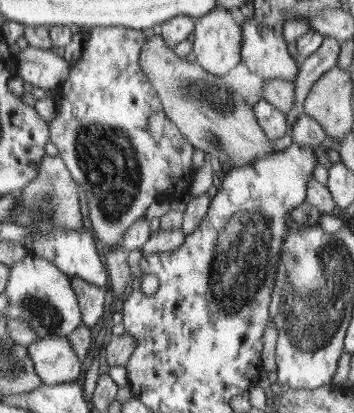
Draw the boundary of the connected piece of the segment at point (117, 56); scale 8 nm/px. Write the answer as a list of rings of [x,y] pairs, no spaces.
[[[124,26],[89,28],[81,57],[73,64],[67,80],[56,93],[57,117],[49,127],[58,155],[72,171],[76,184],[85,192],[89,227],[99,240],[101,253],[121,245],[122,236],[134,222],[145,216],[145,210],[157,200],[157,196],[167,194],[171,184],[181,178],[187,188],[189,178],[195,172],[191,164],[193,146],[163,112],[157,91],[139,65],[139,55],[148,41],[144,31]]]

